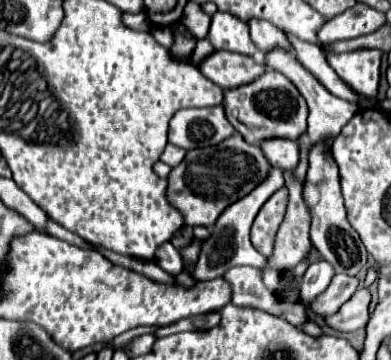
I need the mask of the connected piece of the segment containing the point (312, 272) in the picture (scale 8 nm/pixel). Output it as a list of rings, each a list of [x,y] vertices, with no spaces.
[[[328,261],[312,263],[302,277],[302,289],[300,289],[302,301],[310,303],[312,297],[318,297],[322,291],[326,291],[332,277],[334,277],[334,269],[332,265],[328,265]]]

